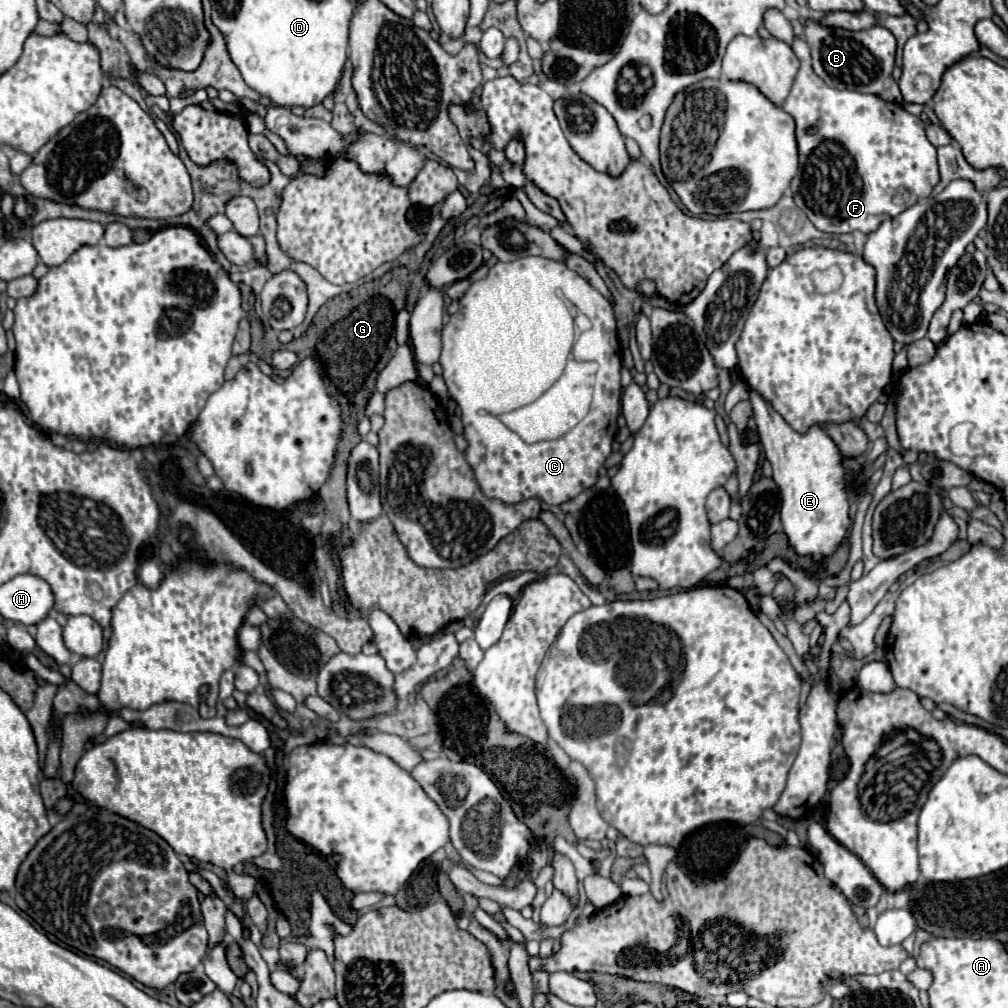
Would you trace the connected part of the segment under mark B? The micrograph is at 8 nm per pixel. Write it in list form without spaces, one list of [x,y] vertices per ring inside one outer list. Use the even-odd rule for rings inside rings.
[[[815,20],[805,24],[805,40],[811,48],[813,70],[827,82],[827,86],[837,90],[855,90],[883,96],[887,100],[899,100],[893,96],[889,86],[895,86],[891,80],[893,62],[895,62],[895,36],[883,26],[875,24],[867,30],[849,32],[849,30],[827,30]]]

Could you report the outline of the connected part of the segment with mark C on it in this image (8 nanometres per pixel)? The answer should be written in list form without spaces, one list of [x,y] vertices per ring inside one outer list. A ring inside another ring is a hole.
[[[526,256],[510,262],[498,261],[489,268],[489,274],[483,280],[473,282],[459,300],[459,310],[443,328],[443,350],[439,362],[443,366],[443,380],[449,394],[461,408],[463,434],[467,440],[465,460],[473,468],[475,480],[487,498],[497,498],[505,504],[519,504],[523,500],[537,498],[549,506],[559,506],[573,500],[579,496],[579,492],[591,488],[599,480],[599,470],[605,466],[605,460],[611,454],[613,438],[617,434],[617,416],[621,410],[621,344],[611,304],[579,274],[559,262],[540,256]],[[563,297],[571,300],[582,312],[579,314],[587,316],[593,324],[589,332],[581,334],[577,344],[577,313],[569,312],[563,304]]]

